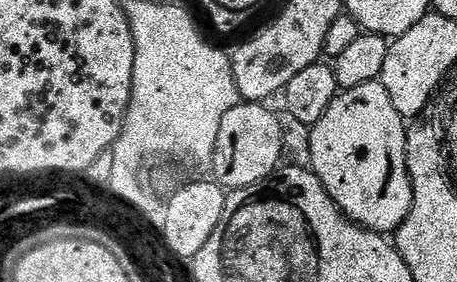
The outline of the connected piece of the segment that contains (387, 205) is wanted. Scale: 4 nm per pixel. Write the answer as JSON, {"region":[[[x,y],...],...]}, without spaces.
{"region":[[[379,80],[345,90],[337,94],[330,108],[326,108],[326,116],[322,116],[322,120],[318,120],[310,129],[310,169],[318,176],[336,207],[365,230],[385,236],[396,231],[412,207],[412,181],[406,164],[408,126],[398,108],[390,104],[390,92],[386,92]]]}

